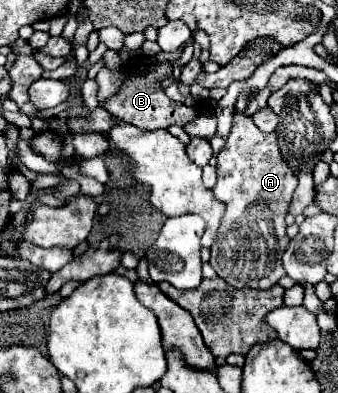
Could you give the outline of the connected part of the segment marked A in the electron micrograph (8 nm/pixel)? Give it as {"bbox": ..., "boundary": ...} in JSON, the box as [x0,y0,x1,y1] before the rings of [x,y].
{"bbox":[210,113,298,289],"boundary":[[[236,113],[232,131],[226,139],[224,149],[218,155],[218,181],[212,189],[214,197],[226,205],[226,213],[222,217],[220,229],[214,237],[214,243],[210,247],[210,265],[218,273],[218,277],[226,279],[226,283],[234,287],[252,287],[252,289],[270,289],[274,287],[286,273],[282,269],[282,255],[290,243],[286,237],[286,223],[284,217],[288,213],[292,193],[298,185],[296,177],[292,175],[290,167],[282,163],[280,159],[280,147],[276,141],[276,133],[262,133],[258,127],[254,127],[252,119],[246,115]]]}

